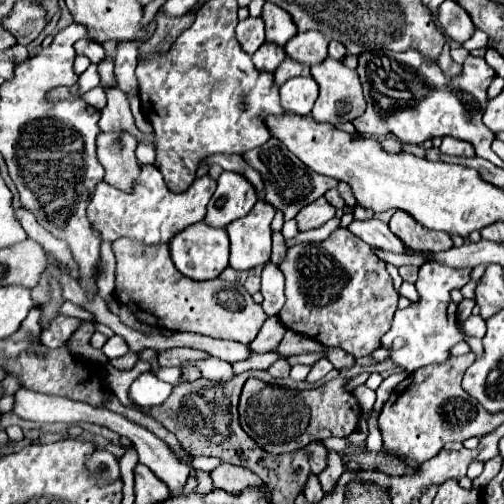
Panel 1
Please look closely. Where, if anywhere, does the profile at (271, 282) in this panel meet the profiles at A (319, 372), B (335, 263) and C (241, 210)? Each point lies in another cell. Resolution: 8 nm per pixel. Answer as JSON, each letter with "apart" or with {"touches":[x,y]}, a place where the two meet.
{"A":"apart","B":{"touches":[283,289]},"C":"apart"}

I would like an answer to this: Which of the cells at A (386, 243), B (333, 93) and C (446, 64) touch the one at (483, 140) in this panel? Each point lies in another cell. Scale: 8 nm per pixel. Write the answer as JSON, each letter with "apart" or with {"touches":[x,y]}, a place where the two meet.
{"A":"apart","B":{"touches":[363,95]},"C":{"touches":[445,74]}}

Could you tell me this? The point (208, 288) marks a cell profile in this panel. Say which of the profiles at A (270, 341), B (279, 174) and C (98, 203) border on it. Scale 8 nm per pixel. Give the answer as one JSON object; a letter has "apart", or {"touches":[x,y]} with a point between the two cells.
{"A":{"touches":[259,330]},"B":"apart","C":{"touches":[138,241]}}

